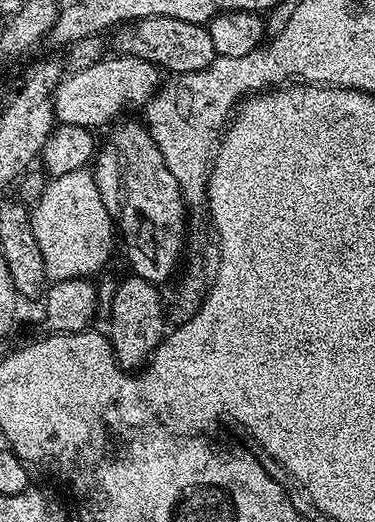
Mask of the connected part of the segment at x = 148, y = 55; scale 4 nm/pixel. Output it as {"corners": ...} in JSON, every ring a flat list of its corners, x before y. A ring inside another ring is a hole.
{"corners":[[147,16,144,20,128,22,114,33,115,44,124,56,136,56,166,70,168,73,191,72,209,67,215,60,213,38,209,38,206,27,181,18,168,16]]}

